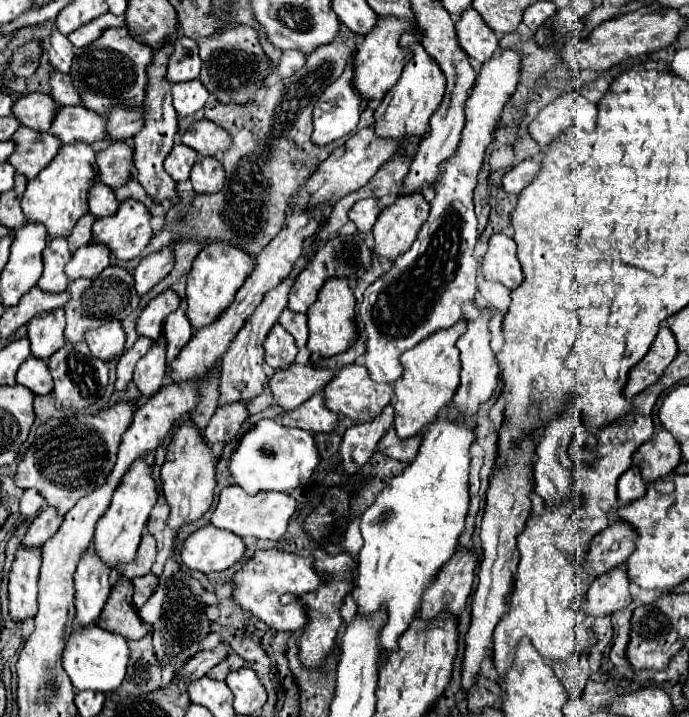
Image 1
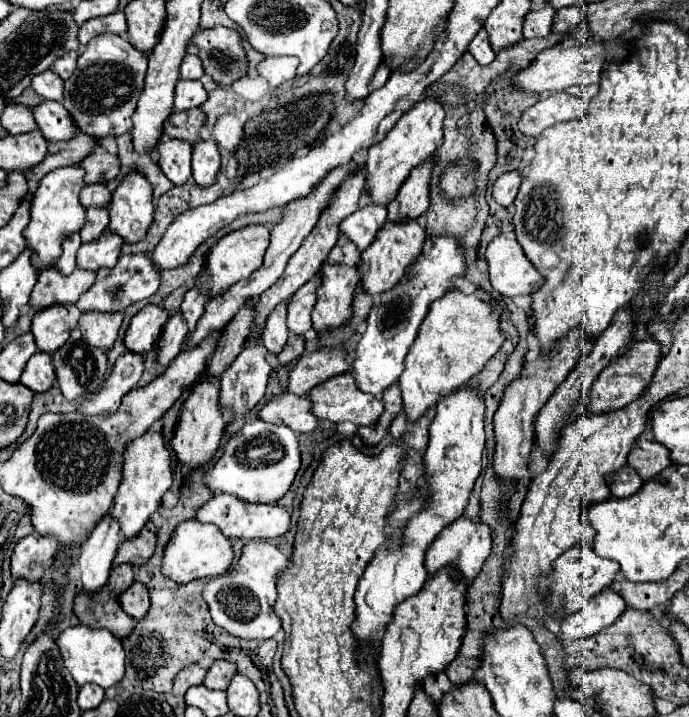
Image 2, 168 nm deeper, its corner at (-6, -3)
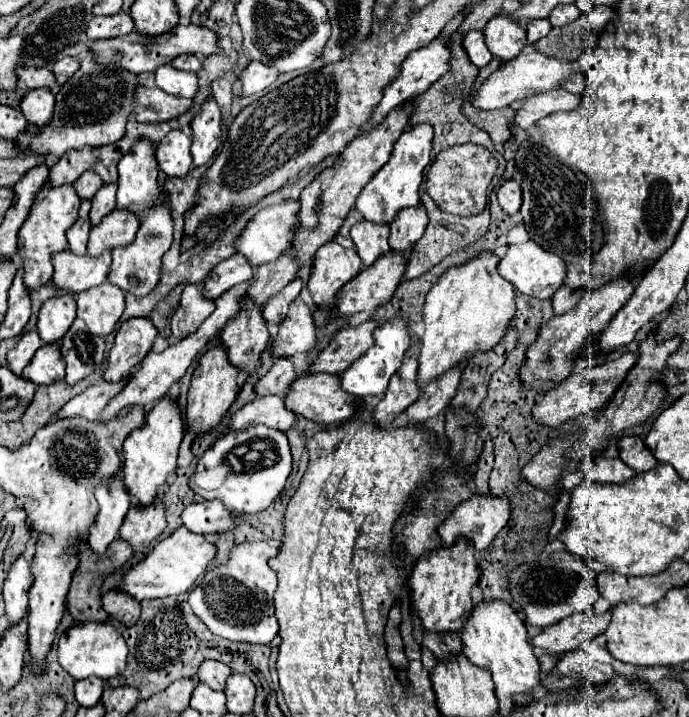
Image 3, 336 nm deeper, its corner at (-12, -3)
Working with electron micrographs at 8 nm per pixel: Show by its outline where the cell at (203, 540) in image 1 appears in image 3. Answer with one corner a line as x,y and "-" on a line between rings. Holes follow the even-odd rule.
178,527
170,537
158,541
156,547
140,563
132,565
124,573
122,583
114,587
114,591
128,593
136,601
186,593
194,585
194,581
206,571
206,567
212,563
214,557
216,557
214,543
206,541
204,535
196,535
184,527

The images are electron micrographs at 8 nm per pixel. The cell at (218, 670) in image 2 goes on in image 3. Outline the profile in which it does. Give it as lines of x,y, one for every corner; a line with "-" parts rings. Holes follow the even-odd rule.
204,661
198,669
200,683
210,685
214,691
222,691
226,685
226,679
230,675
230,667
220,661

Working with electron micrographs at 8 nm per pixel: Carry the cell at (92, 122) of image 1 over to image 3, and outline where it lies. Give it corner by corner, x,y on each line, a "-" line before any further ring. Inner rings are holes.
30,89
20,101
20,111
30,125
46,125
54,113
50,89

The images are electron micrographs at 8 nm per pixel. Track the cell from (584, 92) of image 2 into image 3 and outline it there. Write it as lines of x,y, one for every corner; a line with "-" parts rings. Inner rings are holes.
576,71
572,73
572,77
568,77
568,81
564,81
564,89
570,91
570,93
576,93
576,95
582,95
584,93
584,73
582,71

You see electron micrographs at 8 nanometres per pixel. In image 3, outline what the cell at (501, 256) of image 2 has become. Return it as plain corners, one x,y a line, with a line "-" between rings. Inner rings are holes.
526,241
522,245
510,245
508,253
502,257
498,265
498,271
504,279
508,279
516,287
516,291
536,297
536,299
550,299
562,287
564,277
566,277
564,261
556,257
556,253
542,249
534,241

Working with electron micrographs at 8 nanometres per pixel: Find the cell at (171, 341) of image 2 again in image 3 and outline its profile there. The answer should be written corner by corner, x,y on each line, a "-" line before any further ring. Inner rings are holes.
204,281
190,283
184,287
180,307
174,311
170,321
174,339
182,339
194,333
204,323
204,319
216,309
214,301
206,299
202,289
204,289

